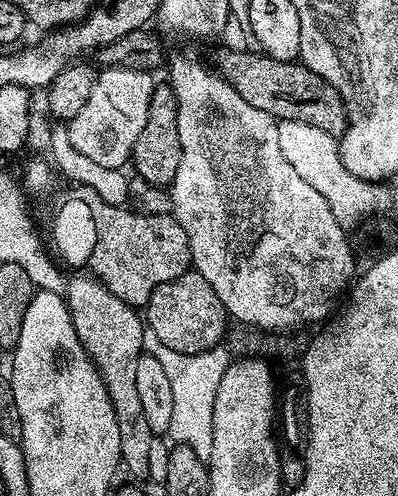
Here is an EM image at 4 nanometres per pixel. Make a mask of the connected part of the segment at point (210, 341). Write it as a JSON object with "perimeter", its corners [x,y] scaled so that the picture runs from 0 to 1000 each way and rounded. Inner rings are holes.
{"perimeter":[[[487,546],[445,554],[445,563],[425,563],[425,571],[405,571],[405,579],[379,589],[364,617],[367,661],[394,675],[405,692],[465,716],[548,698],[573,669],[570,647],[575,633],[555,603],[545,603],[545,587],[515,571],[515,554]]]}

